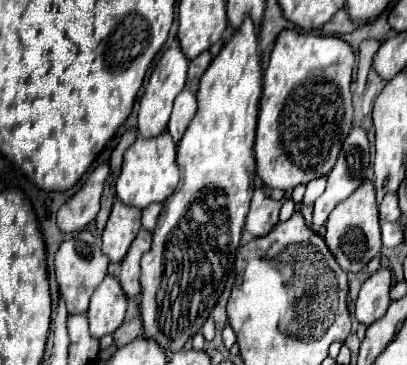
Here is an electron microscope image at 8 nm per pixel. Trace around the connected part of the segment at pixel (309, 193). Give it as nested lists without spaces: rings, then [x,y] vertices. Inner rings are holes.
[[[326,176],[311,180],[306,186],[302,203],[305,205],[313,205],[316,199],[324,192],[326,184]]]

